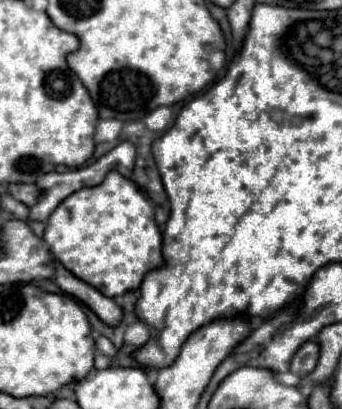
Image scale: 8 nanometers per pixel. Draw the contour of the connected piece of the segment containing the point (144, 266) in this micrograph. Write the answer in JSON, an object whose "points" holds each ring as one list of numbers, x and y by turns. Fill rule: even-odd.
{"points":[[111,171,99,187,83,187,59,203,47,221,43,241,65,269,107,297,139,289,145,273,163,263,155,205,117,171]]}

